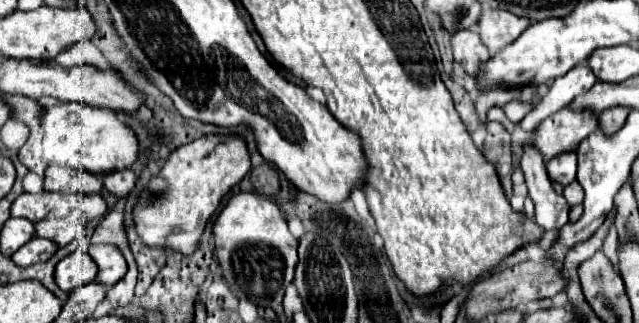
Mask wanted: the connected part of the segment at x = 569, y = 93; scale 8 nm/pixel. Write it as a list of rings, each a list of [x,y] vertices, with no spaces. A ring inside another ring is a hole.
[[[588,64],[582,66],[574,66],[574,70],[570,70],[570,74],[564,74],[562,78],[556,78],[554,84],[550,86],[548,94],[544,96],[544,100],[532,108],[532,112],[528,112],[518,124],[524,132],[532,132],[546,116],[558,112],[560,108],[568,106],[578,94],[590,90],[596,82],[594,72],[590,70]]]

